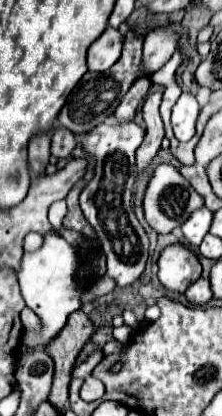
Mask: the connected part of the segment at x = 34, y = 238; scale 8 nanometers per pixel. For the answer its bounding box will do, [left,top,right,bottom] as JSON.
[24,232,43,252]

